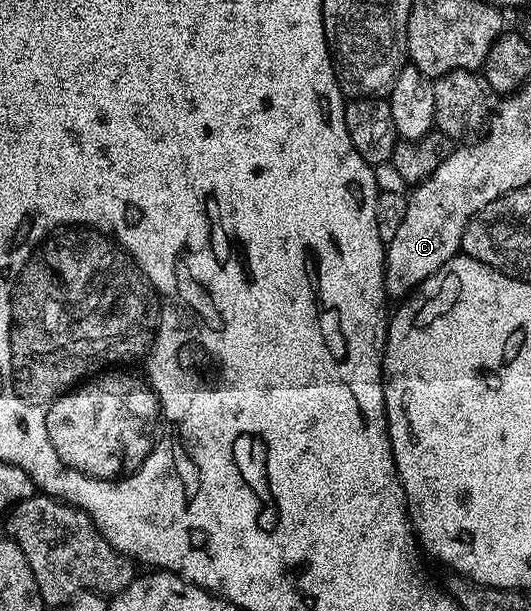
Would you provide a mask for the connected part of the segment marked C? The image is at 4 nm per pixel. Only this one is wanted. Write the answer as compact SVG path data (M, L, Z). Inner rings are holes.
M460 146L444 159L432 176L413 190L416 192L408 195L406 217L402 217L398 233L394 233L394 237L386 244L384 289L393 300L403 300L422 281L426 281L426 277L438 273L446 261L453 259L461 250L468 222L499 196L498 189L484 189L484 181L476 183L476 155L470 155L467 146Z

